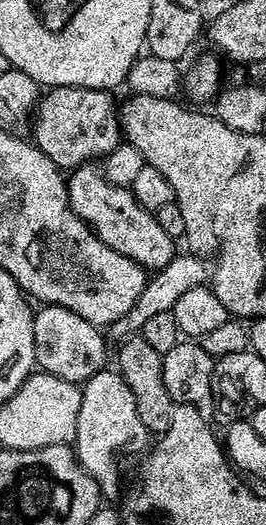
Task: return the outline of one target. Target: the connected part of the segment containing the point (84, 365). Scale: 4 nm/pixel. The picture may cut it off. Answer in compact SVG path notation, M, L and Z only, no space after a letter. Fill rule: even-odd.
M46 304L41 309L42 311L39 309L35 313L32 324L34 361L41 373L60 376L60 380L84 384L92 376L96 376L96 372L103 370L107 365L107 339L99 327L93 326L88 320L84 320L84 316L76 316L76 312L63 306Z

